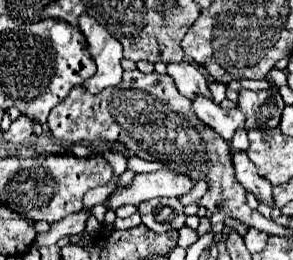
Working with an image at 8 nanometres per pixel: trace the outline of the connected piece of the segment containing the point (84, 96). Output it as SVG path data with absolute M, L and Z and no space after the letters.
M137 69L125 71L117 87L103 89L99 95L91 95L83 87L75 87L63 103L53 107L47 125L59 141L117 141L129 151L129 155L137 155L145 161L159 161L171 171L195 181L205 179L209 189L199 199L201 207L211 213L223 211L229 215L231 211L239 211L239 215L247 219L247 189L235 179L229 143L195 117L191 101L183 99L183 95L175 91L175 83L171 83L169 75L145 75Z

